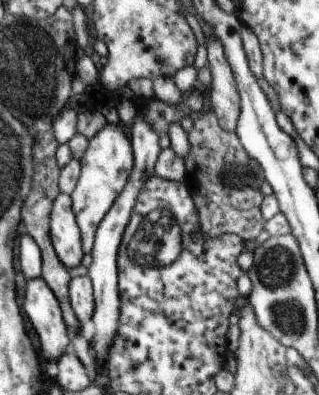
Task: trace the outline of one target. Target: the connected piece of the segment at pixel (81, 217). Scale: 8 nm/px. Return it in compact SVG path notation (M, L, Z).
M106 123L104 127L89 140L84 155L79 160L81 173L76 187L70 195L73 211L78 223L83 251L90 253L95 241L95 232L104 215L112 208L118 195L124 190L134 166L133 146L129 130L122 124Z

